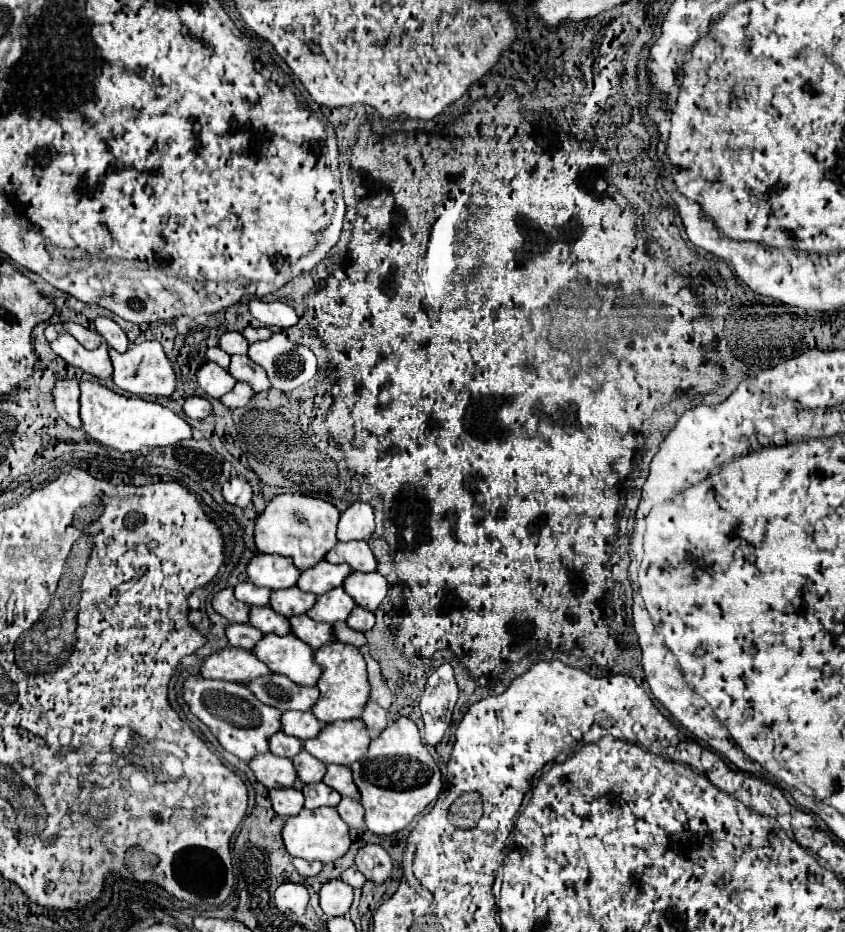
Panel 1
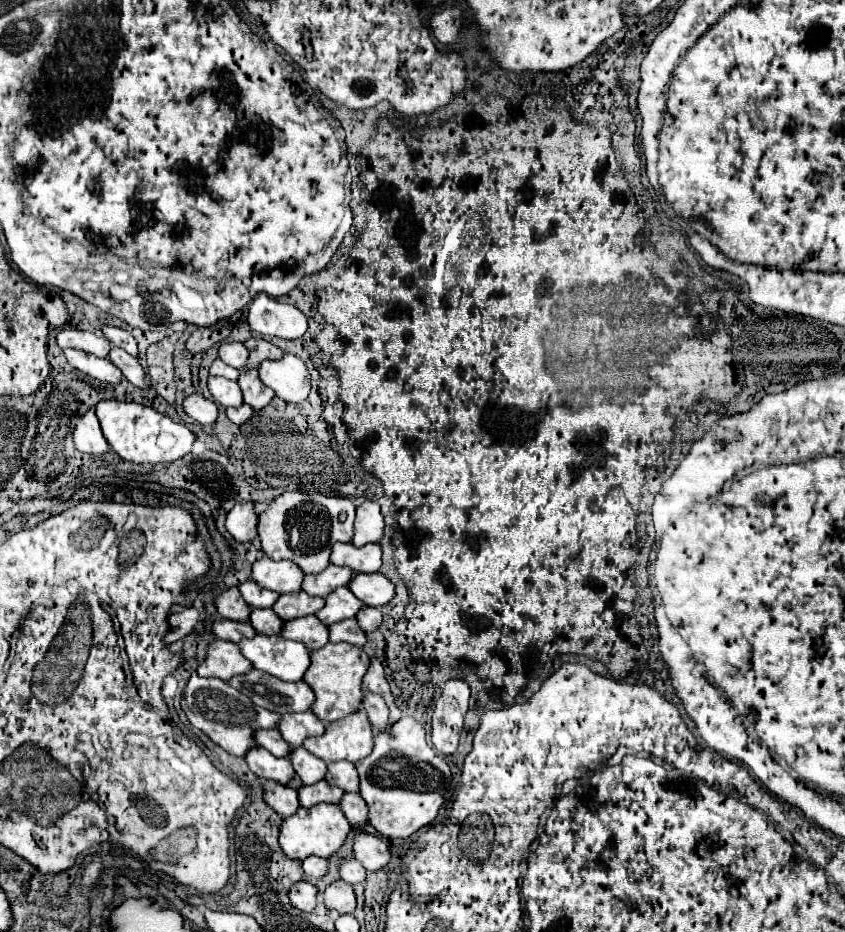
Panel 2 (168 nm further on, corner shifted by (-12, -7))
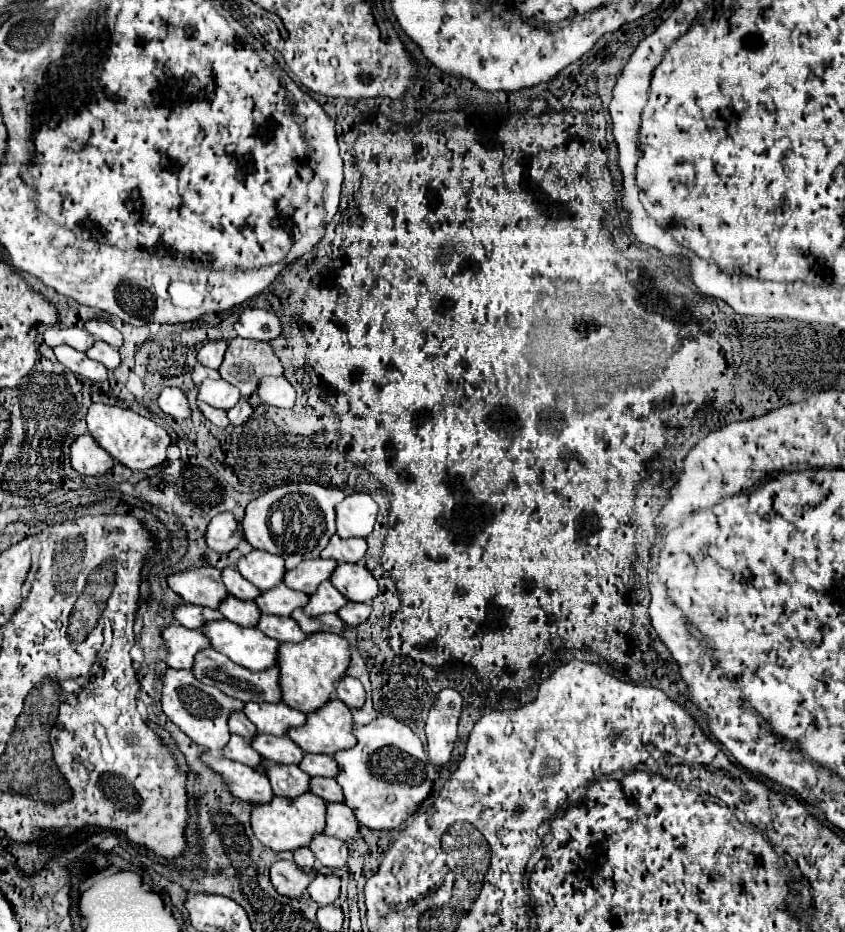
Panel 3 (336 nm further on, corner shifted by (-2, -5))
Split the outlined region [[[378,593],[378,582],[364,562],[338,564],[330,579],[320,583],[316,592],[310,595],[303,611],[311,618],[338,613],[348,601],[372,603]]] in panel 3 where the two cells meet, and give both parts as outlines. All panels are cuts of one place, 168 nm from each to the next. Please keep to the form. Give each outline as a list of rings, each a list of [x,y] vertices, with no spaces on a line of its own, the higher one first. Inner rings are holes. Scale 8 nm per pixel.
[[[364,562],[338,564],[329,580],[351,602],[372,603],[379,593],[378,582]]]
[[[328,579],[320,583],[316,592],[310,595],[309,602],[304,606],[303,611],[308,617],[316,618],[323,614],[338,613],[340,607],[345,606],[348,601]]]

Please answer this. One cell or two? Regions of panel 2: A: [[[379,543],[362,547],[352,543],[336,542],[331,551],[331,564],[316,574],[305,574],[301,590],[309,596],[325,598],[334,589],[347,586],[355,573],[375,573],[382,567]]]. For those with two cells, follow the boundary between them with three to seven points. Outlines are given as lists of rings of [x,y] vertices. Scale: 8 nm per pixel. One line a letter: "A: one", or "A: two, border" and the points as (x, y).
A: two, border (331, 563), (346, 565), (354, 573)

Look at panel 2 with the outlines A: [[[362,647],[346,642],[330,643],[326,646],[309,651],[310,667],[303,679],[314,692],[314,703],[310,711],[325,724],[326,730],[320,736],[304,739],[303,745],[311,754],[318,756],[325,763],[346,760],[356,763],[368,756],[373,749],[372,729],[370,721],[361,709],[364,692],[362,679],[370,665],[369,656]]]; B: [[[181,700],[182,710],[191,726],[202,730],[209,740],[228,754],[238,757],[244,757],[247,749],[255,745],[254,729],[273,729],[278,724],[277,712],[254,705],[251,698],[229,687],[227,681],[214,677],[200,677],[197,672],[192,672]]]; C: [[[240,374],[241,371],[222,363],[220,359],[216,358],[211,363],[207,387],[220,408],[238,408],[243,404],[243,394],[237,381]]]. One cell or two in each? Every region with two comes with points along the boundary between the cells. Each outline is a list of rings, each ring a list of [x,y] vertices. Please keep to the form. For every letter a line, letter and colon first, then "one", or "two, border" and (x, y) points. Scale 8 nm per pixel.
A: two, border (360, 709), (358, 708), (344, 717), (334, 719), (325, 725)
B: one
C: two, border (209, 376), (223, 376), (236, 381)

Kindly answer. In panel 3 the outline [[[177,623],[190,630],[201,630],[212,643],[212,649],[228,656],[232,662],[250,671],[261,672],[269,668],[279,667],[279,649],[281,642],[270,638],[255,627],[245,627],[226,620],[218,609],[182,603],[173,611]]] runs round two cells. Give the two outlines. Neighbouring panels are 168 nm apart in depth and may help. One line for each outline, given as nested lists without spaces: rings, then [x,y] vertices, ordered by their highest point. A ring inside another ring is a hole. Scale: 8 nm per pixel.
[[[182,603],[176,607],[173,615],[177,623],[190,630],[201,630],[207,622],[225,620],[218,609],[214,610],[213,608],[188,603]]]
[[[229,620],[205,623],[201,631],[208,636],[212,649],[250,671],[261,672],[279,667],[281,642],[255,627],[245,627]]]

